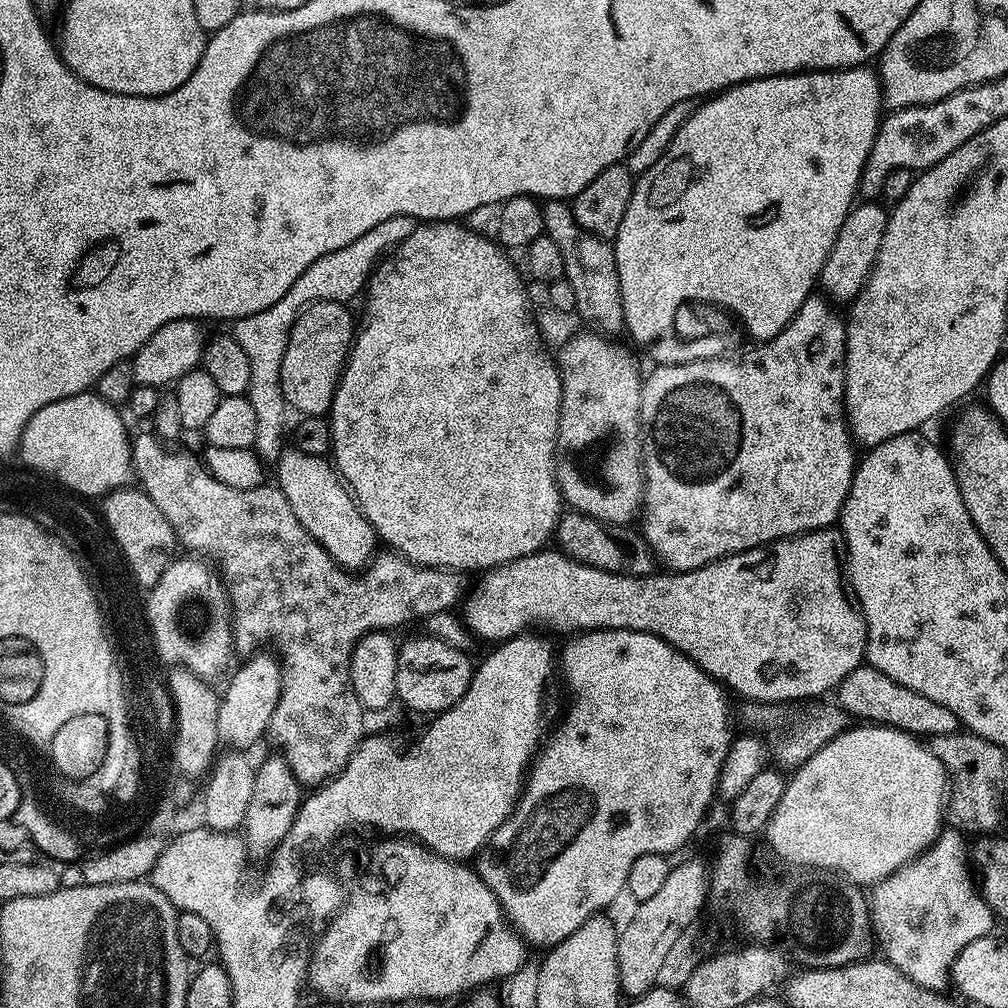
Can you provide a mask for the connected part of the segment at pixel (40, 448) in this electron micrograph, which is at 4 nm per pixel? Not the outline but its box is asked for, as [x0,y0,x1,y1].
[18,390,134,498]

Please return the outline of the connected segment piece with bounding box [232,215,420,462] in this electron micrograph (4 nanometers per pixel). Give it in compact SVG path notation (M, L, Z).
M399 215L379 223L373 230L368 230L348 246L336 250L334 254L326 254L316 259L274 306L258 314L248 315L233 325L232 336L242 346L242 351L250 362L250 386L246 395L250 406L254 406L254 414L258 418L258 434L254 450L261 460L277 461L286 447L286 428L284 432L286 405L280 381L282 354L286 354L286 342L300 312L314 301L338 301L343 304L349 302L348 300L359 291L361 293L365 289L377 262L388 251L401 244L406 238L410 238L410 234L417 229L419 223L410 215Z

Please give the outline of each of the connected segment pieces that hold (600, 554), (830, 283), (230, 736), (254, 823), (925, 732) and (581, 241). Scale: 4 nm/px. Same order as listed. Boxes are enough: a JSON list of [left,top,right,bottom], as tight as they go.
[[554,510,658,576],[818,202,889,305],[220,654,282,750],[242,754,302,857],[834,666,961,738],[543,200,624,338]]

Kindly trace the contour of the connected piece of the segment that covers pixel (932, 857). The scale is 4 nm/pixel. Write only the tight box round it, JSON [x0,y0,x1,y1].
[870,830,994,992]

